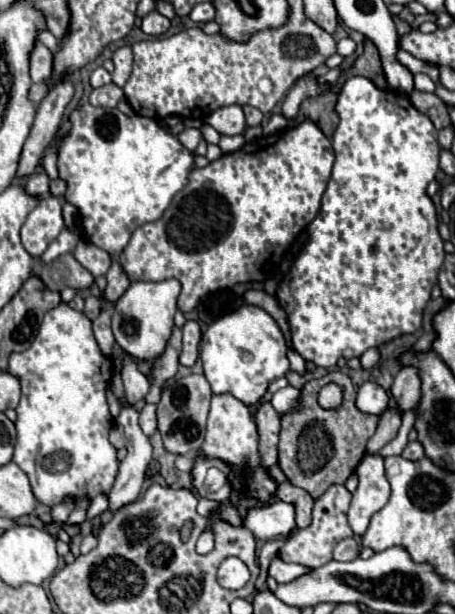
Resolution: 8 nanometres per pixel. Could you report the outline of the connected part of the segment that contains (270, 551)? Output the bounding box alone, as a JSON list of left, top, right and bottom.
[255,539,285,591]

